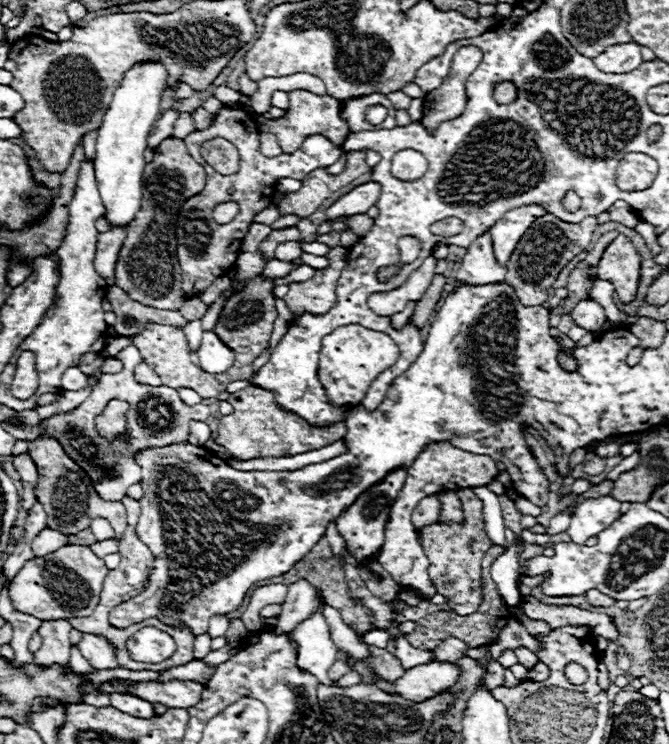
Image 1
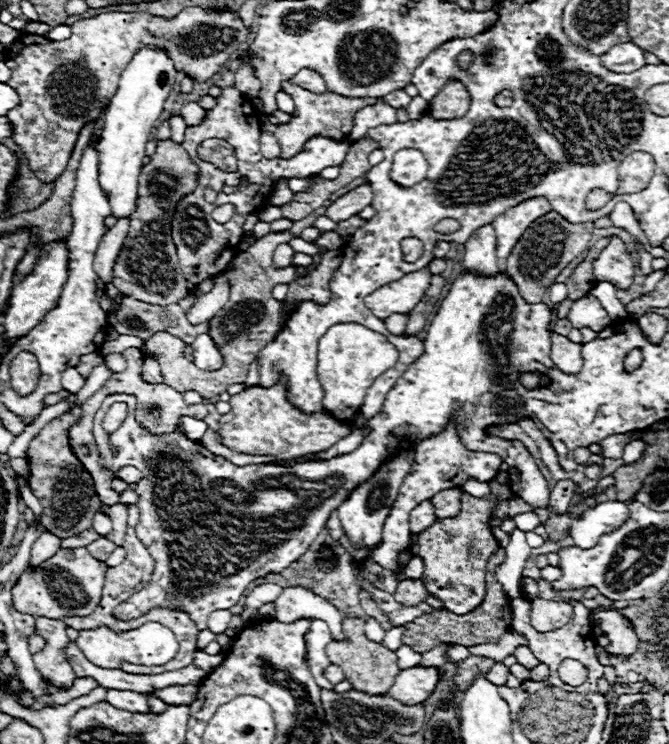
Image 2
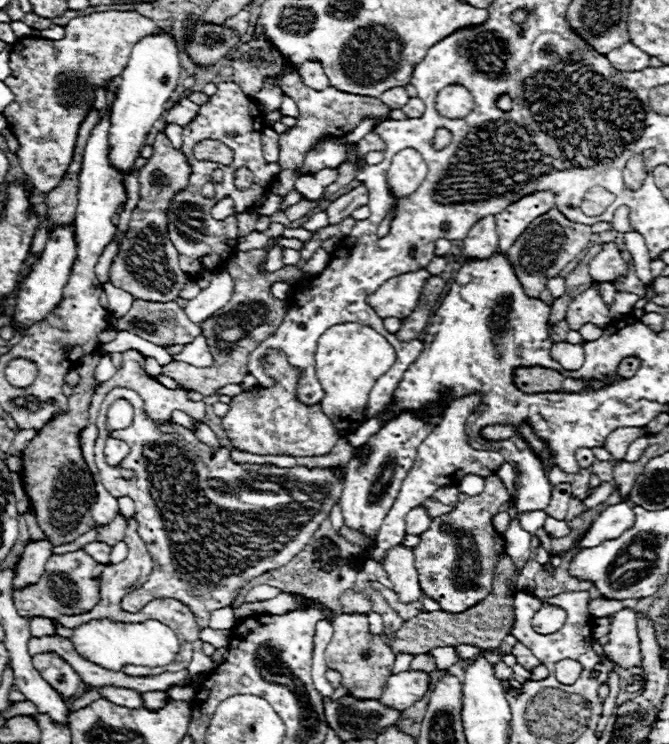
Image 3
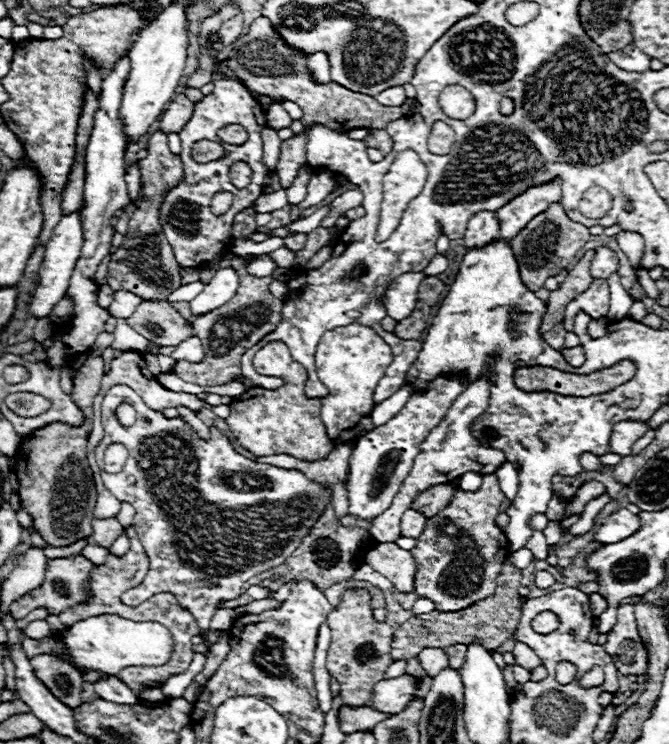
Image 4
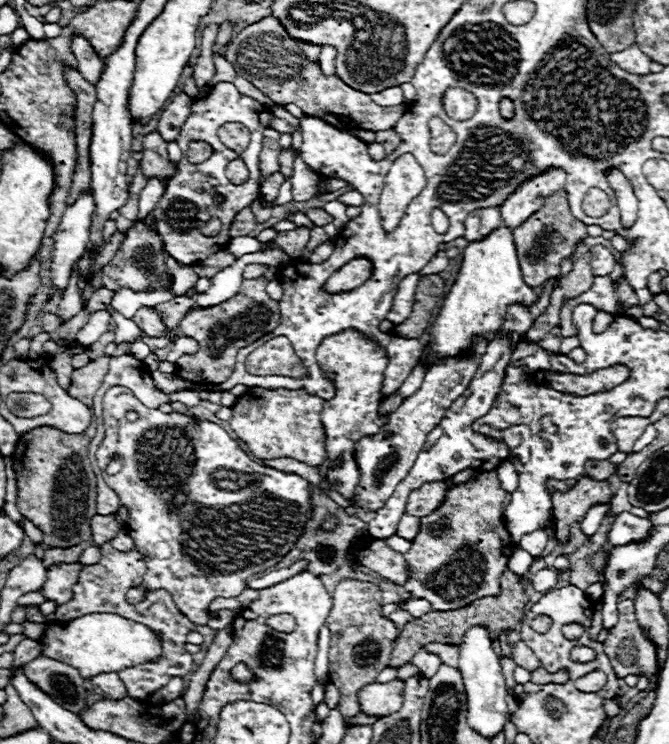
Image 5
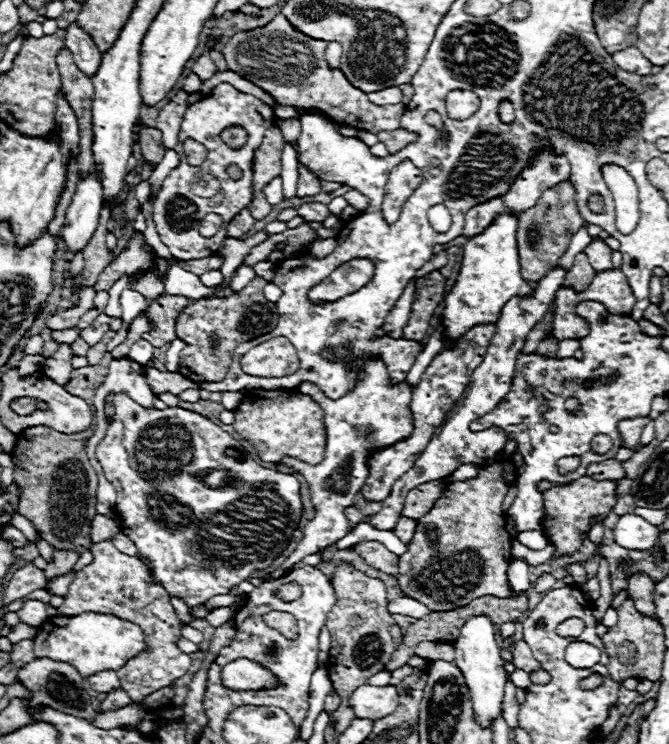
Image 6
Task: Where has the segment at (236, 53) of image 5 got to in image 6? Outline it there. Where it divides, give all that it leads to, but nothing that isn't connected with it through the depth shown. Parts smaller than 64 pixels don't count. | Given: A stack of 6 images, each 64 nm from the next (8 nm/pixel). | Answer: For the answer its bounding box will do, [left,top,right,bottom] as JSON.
[222,14,406,134]

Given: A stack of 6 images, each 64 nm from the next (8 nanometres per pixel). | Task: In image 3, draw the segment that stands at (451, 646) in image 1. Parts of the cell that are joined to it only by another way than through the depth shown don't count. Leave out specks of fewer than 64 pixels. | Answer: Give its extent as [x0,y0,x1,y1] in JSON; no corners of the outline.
[409,654,436,672]

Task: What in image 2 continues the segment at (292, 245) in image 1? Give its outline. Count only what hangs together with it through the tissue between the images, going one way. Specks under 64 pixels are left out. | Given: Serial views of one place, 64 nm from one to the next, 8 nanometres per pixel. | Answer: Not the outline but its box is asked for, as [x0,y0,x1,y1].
[274,244,294,268]

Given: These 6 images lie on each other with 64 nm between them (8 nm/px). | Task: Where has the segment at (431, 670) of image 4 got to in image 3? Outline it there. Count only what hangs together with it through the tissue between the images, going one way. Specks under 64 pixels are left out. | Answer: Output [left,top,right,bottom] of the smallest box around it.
[430,646,458,668]

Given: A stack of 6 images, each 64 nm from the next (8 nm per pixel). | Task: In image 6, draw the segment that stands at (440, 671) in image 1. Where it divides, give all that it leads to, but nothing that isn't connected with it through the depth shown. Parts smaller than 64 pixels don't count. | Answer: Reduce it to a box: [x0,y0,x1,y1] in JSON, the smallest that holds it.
[350,684,398,720]

